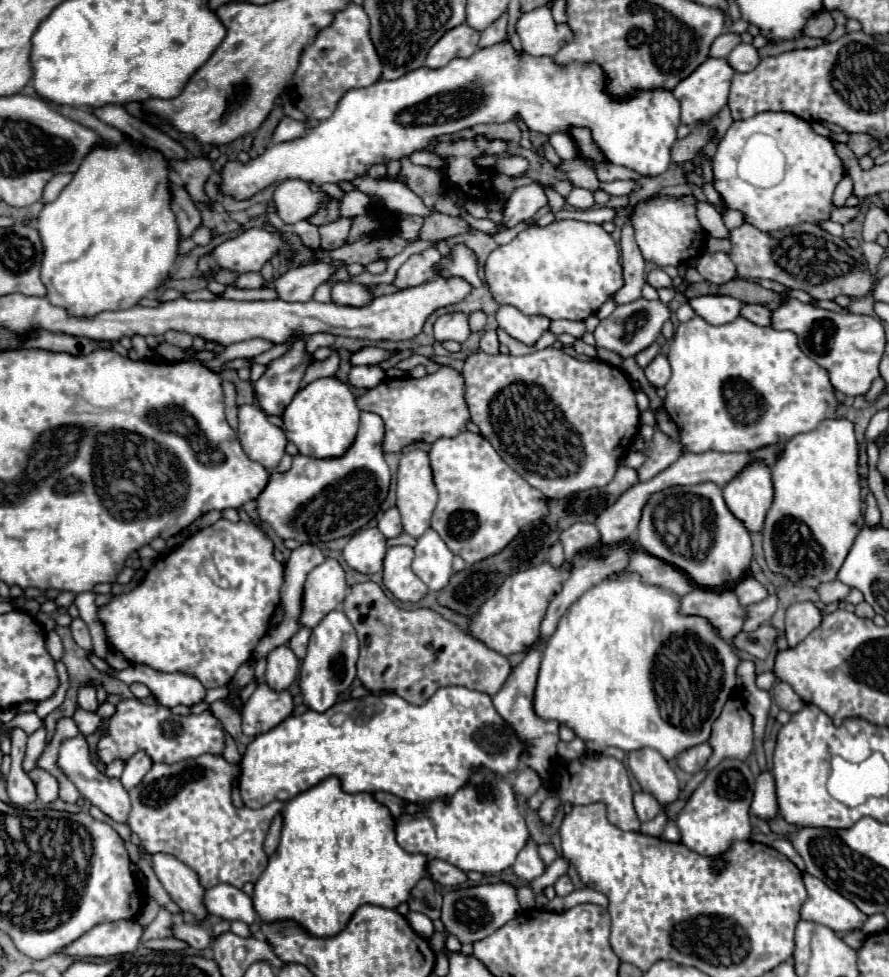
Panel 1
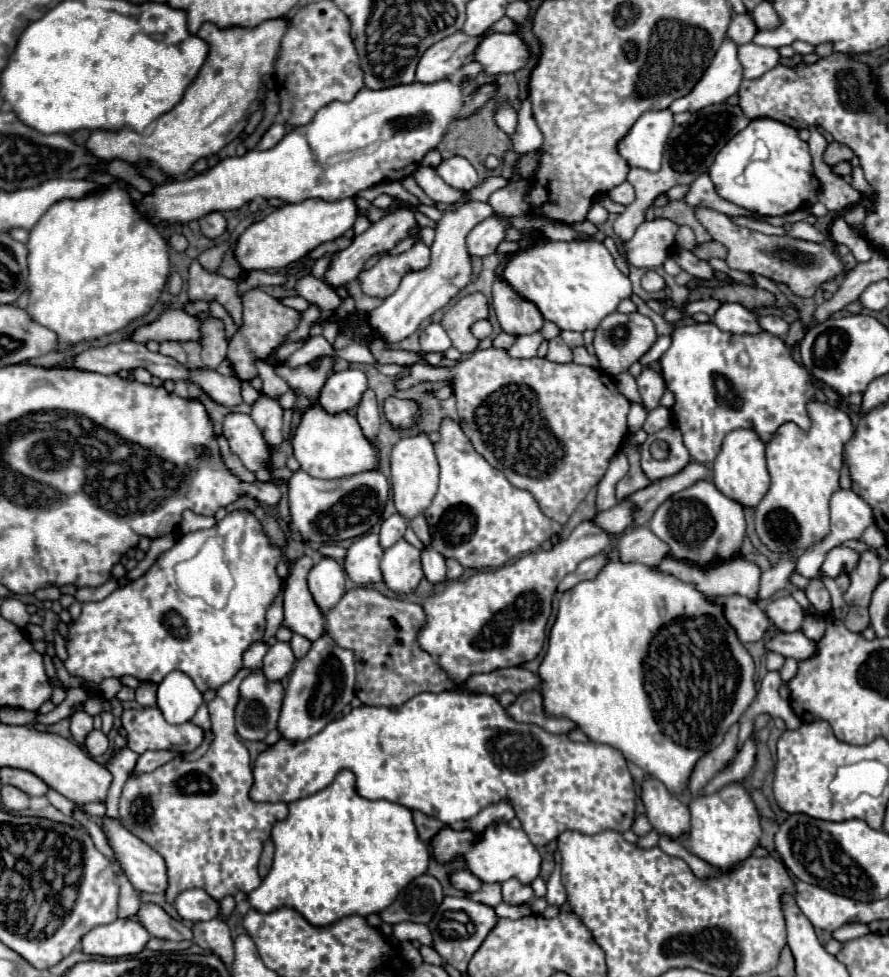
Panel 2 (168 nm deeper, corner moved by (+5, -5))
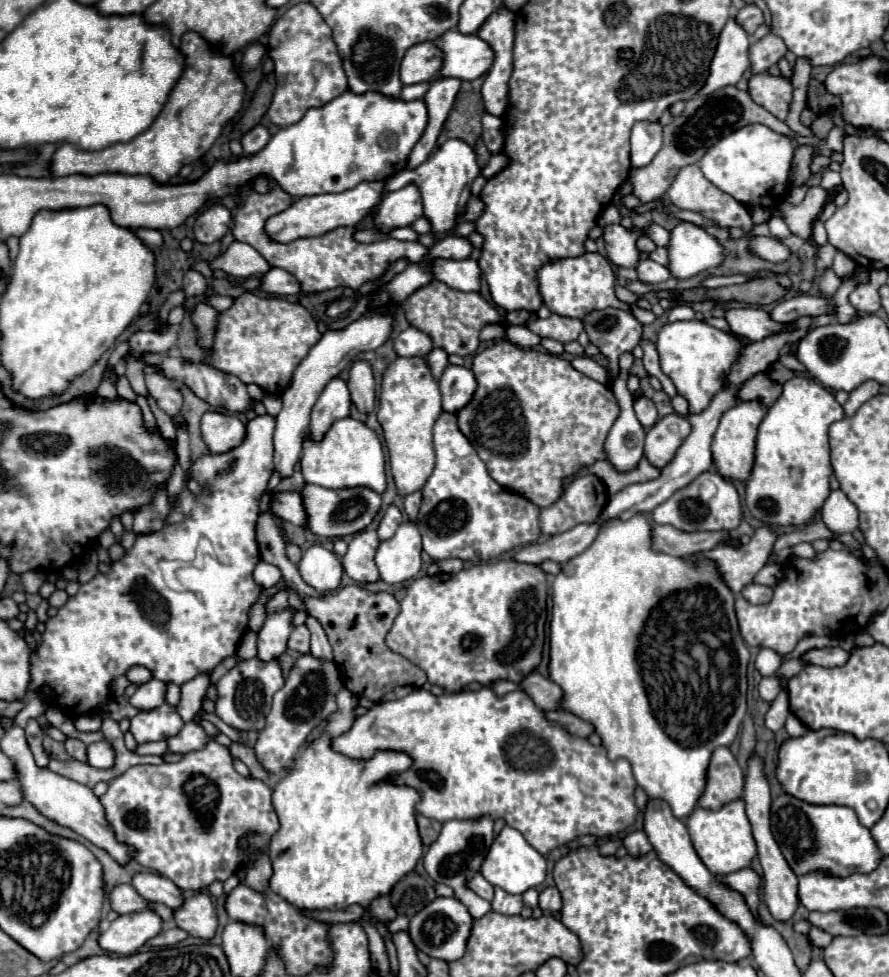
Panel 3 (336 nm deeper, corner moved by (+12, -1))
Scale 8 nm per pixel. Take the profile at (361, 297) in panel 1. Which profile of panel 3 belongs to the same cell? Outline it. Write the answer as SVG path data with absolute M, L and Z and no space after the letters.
M272 267L260 277L260 291L272 293L272 295L298 295L300 283L284 269Z

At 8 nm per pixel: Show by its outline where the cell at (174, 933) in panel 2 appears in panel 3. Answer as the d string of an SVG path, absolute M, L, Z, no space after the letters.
M116 885L116 887L110 891L108 901L110 901L110 907L112 907L116 913L120 913L120 915L148 909L148 901L142 899L140 895L136 895L136 891L134 891L130 885Z

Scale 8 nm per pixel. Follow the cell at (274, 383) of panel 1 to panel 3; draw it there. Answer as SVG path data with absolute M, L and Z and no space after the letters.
M270 415L256 417L256 419L252 419L252 421L246 425L246 437L244 437L244 441L242 441L238 447L234 447L232 451L228 451L228 453L224 453L224 455L212 455L212 453L208 453L208 455L198 457L198 459L190 465L190 473L186 475L186 481L188 481L188 479L198 481L200 487L202 487L202 491L200 491L198 495L194 495L194 493L188 491L188 487L184 487L182 493L176 495L174 501L172 501L172 505L170 505L168 517L192 517L192 519L188 519L188 521L182 523L182 525L184 525L184 531L192 531L192 533L196 533L198 537L204 537L204 539L208 539L208 541L212 543L212 549L214 549L214 551L212 551L212 555L208 555L208 557L204 559L206 569L202 569L202 587L200 587L196 593L194 593L194 591L174 591L174 589L170 589L170 587L166 585L166 581L164 581L164 577L162 577L162 571L160 571L158 563L160 563L162 559L166 559L166 553L168 553L168 549L170 549L168 543L166 543L166 535L168 535L168 533L170 533L170 535L178 535L178 531L176 531L174 527L164 525L160 531L152 531L152 533L148 533L148 535L138 535L134 547L132 547L130 551L126 551L122 559L110 563L110 571L108 571L108 573L98 573L98 575L96 575L94 579L90 579L88 583L82 583L80 589L78 589L78 593L76 593L74 597L70 597L68 603L66 603L64 607L60 607L58 613L56 613L54 617L48 617L48 621L44 623L46 629L44 629L44 633L42 633L42 641L40 641L40 643L32 649L32 653L30 653L30 679L32 679L32 683L28 685L28 693L36 693L40 687L50 687L50 691L52 691L52 695L54 695L52 705L58 707L66 717L80 717L80 715L98 711L98 709L110 699L110 683L112 683L116 677L126 675L126 671L128 671L130 667L134 667L134 665L148 667L148 669L152 671L152 675L154 675L156 679L160 679L160 681L182 685L182 683L194 679L198 673L212 671L222 659L226 659L226 657L230 657L230 655L236 653L238 643L240 643L242 635L244 635L246 629L248 629L248 609L256 603L256 599L258 599L258 595L260 595L260 591L262 591L262 587L252 579L252 571L254 571L256 563L260 561L258 543L256 543L256 519L258 519L258 511L260 511L260 499L262 499L262 495L266 493L266 487L268 487L268 481L270 481L270 475L272 475L272 469L274 469L274 461L272 461L272 455L274 455L274 449L272 449L272 433L274 433L274 419L272 419Z

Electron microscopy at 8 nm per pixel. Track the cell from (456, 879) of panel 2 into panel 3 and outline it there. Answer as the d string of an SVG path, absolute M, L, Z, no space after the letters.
M478 873L468 885L470 885L470 889L472 889L476 895L480 895L480 897L484 897L484 899L488 899L488 901L494 899L494 885L490 885L490 883L484 879L484 875Z

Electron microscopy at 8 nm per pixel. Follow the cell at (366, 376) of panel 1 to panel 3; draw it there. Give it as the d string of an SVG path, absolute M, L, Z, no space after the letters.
M334 377L324 391L320 393L316 405L312 407L312 415L310 415L310 439L312 441L320 441L324 437L324 433L332 427L334 421L344 419L350 415L350 393L348 393L348 385L346 381L342 381L340 377Z

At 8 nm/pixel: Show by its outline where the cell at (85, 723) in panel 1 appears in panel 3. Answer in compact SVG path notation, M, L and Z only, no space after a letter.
M96 741L88 745L88 763L96 769L110 769L114 765L114 749L106 741Z

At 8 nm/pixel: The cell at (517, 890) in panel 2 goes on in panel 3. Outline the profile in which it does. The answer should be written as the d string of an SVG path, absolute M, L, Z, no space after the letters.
M496 887L496 895L492 901L492 911L502 913L502 915L518 915L522 911L522 897L520 895L510 895Z

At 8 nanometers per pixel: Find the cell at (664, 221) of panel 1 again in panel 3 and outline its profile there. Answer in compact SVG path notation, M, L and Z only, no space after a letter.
M608 225L604 229L606 257L618 267L636 267L640 261L636 239L640 235L642 235L640 229L626 231L622 225Z

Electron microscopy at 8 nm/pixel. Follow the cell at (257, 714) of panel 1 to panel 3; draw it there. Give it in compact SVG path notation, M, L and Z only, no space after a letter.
M258 657L240 661L234 669L230 669L222 679L216 683L218 699L216 699L216 715L230 727L242 729L242 731L260 731L264 729L264 719L272 705L272 695L284 687L284 675L280 669L278 659L272 659L264 663Z

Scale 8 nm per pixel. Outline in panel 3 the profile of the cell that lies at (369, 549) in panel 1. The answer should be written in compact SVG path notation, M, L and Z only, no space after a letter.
M366 529L354 535L348 545L348 553L342 557L344 571L356 583L374 583L380 579L374 555L380 545L380 539L374 529Z

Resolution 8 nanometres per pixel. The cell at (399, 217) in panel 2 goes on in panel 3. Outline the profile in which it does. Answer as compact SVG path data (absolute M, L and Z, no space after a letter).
M410 183L408 187L384 195L376 213L376 225L380 231L390 231L394 227L412 225L412 221L418 219L420 215L422 215L420 191L416 191L416 187L412 187Z

